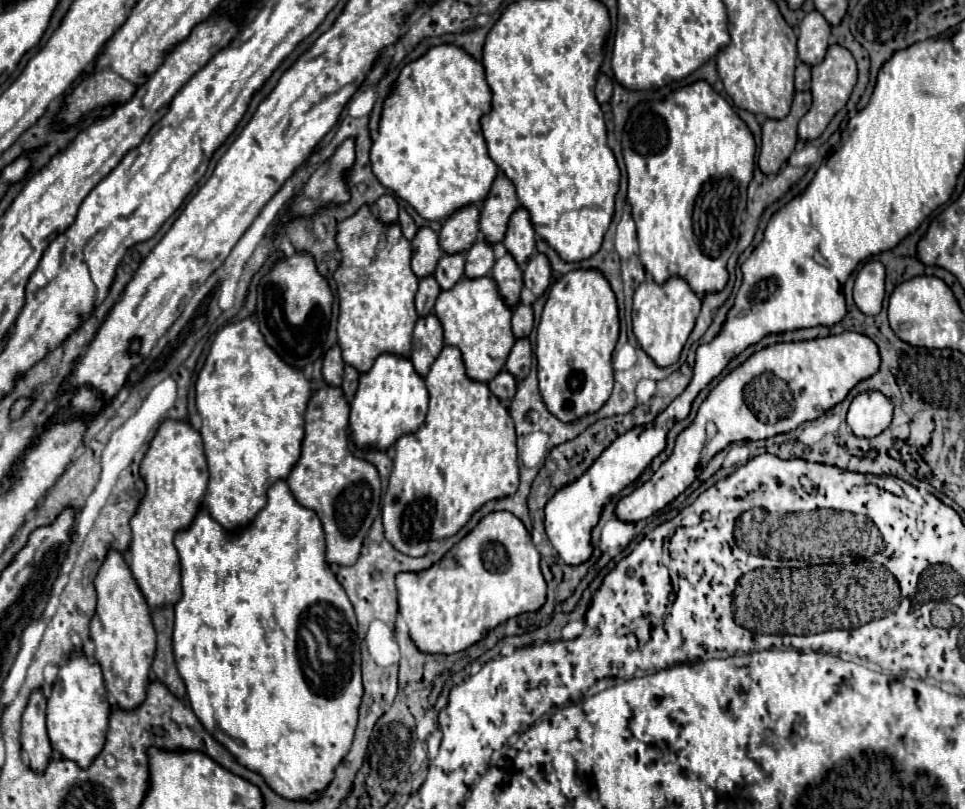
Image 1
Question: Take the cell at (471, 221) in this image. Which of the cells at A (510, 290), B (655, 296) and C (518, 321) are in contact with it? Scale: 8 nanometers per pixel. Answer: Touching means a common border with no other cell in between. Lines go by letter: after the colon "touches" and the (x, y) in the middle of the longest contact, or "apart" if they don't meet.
A: apart
B: apart
C: apart

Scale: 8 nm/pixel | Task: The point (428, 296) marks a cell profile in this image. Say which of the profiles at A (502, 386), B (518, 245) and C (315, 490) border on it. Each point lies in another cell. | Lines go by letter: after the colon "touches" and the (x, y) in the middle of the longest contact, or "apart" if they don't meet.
A: apart
B: apart
C: apart

